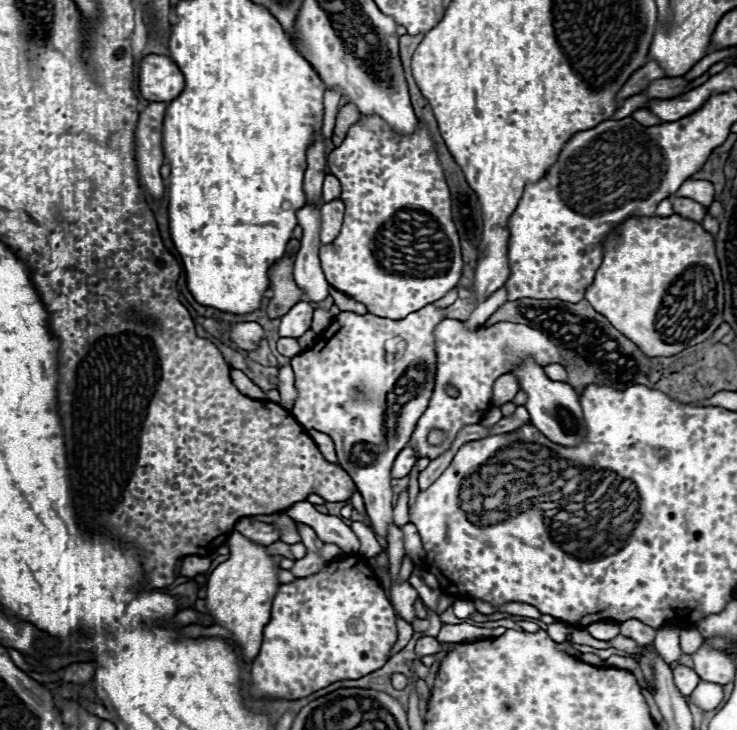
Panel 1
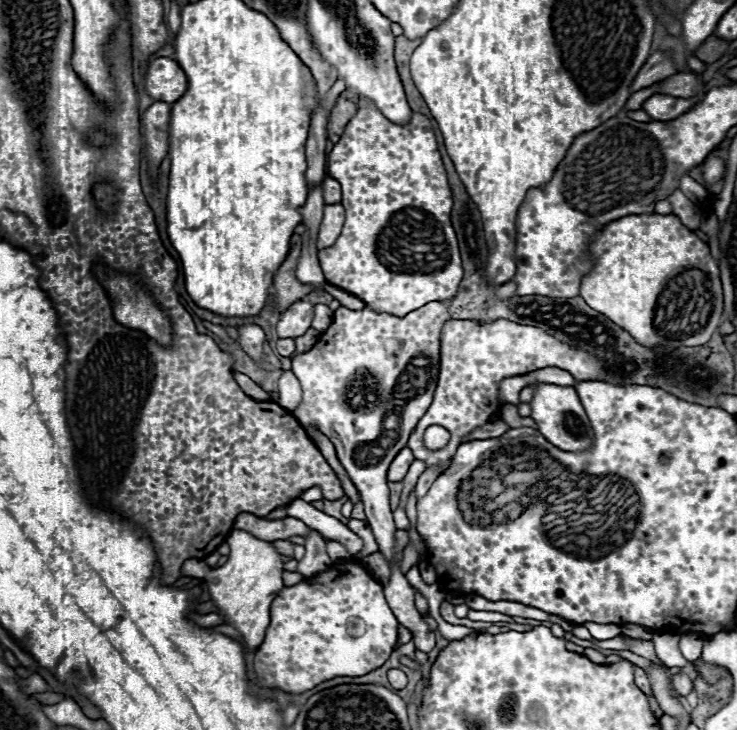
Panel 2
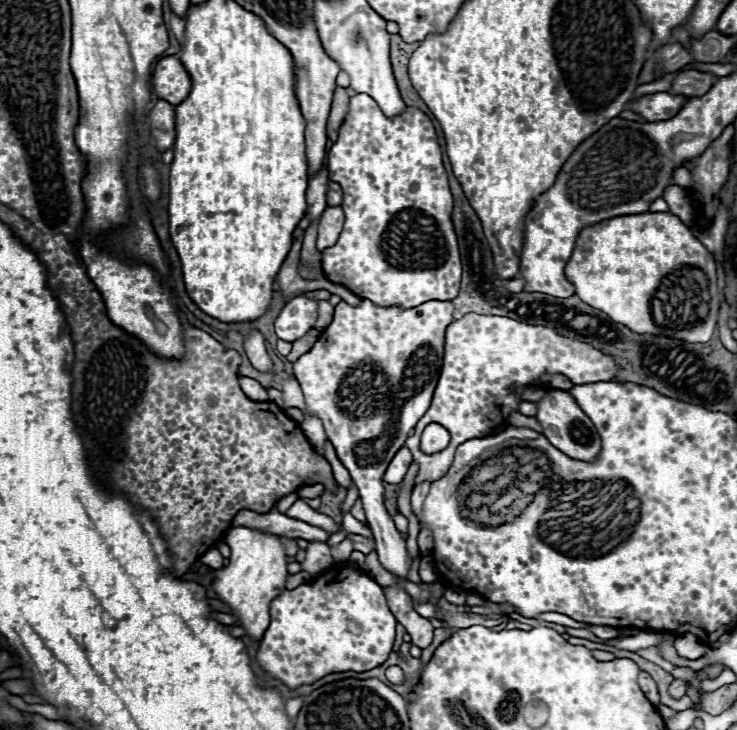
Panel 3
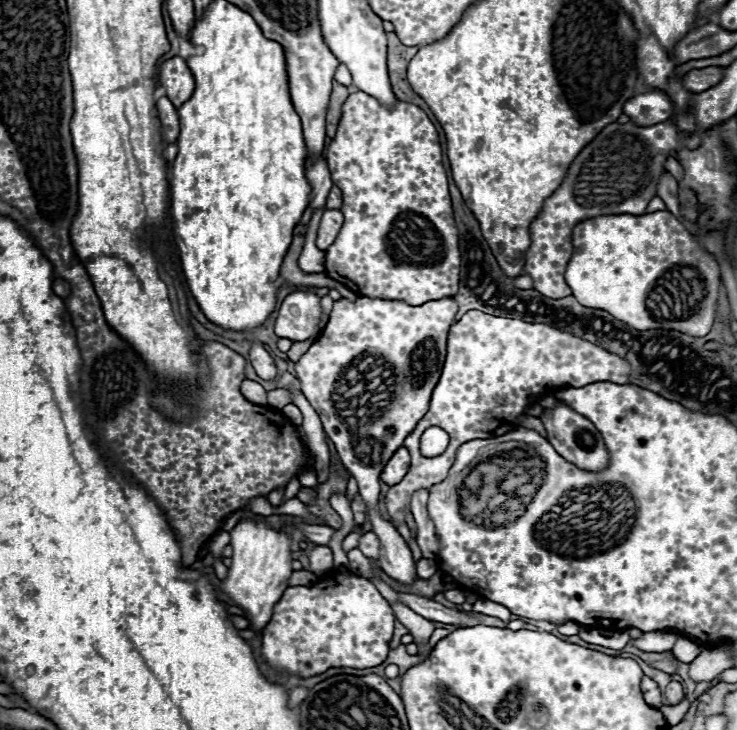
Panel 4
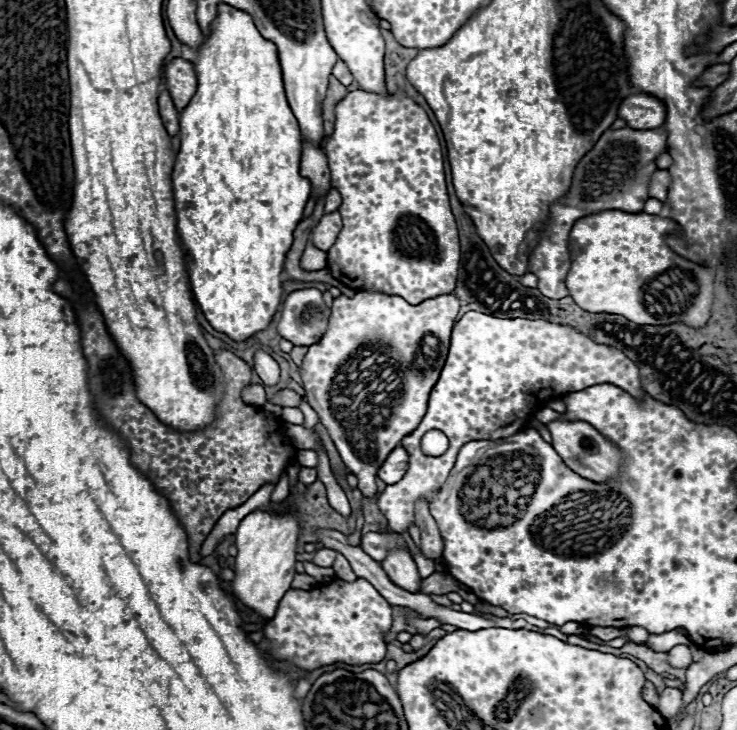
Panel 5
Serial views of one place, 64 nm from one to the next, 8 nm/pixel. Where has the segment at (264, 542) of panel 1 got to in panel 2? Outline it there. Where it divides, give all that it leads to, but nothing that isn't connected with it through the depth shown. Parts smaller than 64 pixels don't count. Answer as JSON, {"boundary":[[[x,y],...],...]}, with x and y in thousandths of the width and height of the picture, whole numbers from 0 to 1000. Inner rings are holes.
{"boundary":[[[326,704],[318,715],[320,726],[331,726],[353,740],[372,742],[372,740],[388,740],[393,734],[415,734],[415,726],[421,726],[412,715],[402,710],[383,710],[383,712],[358,712],[345,704]]]}

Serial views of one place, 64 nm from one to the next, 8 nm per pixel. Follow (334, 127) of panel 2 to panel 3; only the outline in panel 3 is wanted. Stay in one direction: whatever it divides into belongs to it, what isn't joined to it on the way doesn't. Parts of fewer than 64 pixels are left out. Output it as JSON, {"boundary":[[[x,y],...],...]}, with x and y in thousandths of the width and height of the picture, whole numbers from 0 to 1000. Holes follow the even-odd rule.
{"boundary":[[[456,121],[453,137],[450,137],[450,151],[445,162],[445,189],[453,195],[459,189],[459,178],[472,156],[472,129],[467,121]]]}

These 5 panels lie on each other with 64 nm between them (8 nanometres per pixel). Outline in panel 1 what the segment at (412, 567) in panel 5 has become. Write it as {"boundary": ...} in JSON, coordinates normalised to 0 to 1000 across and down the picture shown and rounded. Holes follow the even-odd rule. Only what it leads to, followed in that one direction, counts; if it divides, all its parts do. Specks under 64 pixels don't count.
{"boundary":[[[586,416],[564,425],[562,430],[554,430],[540,441],[505,430],[486,433],[461,427],[431,466],[431,589],[453,603],[459,636],[483,660],[483,668],[494,682],[499,710],[507,726],[518,734],[526,732],[526,718],[532,715],[529,658],[535,627],[554,608],[562,584],[573,570],[573,562],[578,562],[583,551],[589,532],[592,482],[586,452],[600,436],[605,436],[602,425],[594,425]]]}

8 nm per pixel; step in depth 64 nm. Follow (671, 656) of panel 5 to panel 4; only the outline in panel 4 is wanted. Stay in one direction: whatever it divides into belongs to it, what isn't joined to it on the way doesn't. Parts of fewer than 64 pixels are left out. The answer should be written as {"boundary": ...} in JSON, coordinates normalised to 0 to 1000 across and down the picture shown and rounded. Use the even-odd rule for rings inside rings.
{"boundary":[[[925,871],[925,874],[917,877],[917,882],[915,882],[915,888],[912,888],[912,896],[915,896],[915,901],[917,901],[920,907],[931,907],[931,910],[934,910],[934,907],[939,907],[942,901],[947,901],[953,890],[955,890],[955,885],[947,882],[947,877],[934,874],[934,871]]]}

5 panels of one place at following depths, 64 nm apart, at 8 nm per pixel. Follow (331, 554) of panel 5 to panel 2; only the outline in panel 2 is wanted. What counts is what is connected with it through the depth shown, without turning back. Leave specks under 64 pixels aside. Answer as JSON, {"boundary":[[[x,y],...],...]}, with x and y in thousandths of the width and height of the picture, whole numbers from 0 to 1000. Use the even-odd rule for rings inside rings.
{"boundary":[[[421,726],[412,737],[415,737],[415,745],[412,745],[415,759],[410,767],[404,767],[402,784],[421,792],[437,781],[445,781],[450,767],[442,759],[442,740],[429,726]]]}

